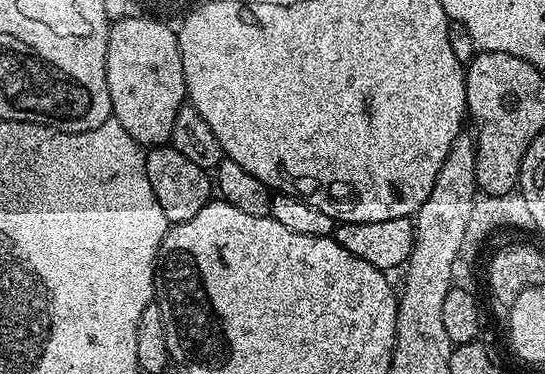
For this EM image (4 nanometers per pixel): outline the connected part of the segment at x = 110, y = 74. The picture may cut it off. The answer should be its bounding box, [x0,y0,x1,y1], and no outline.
[105,16,187,148]

